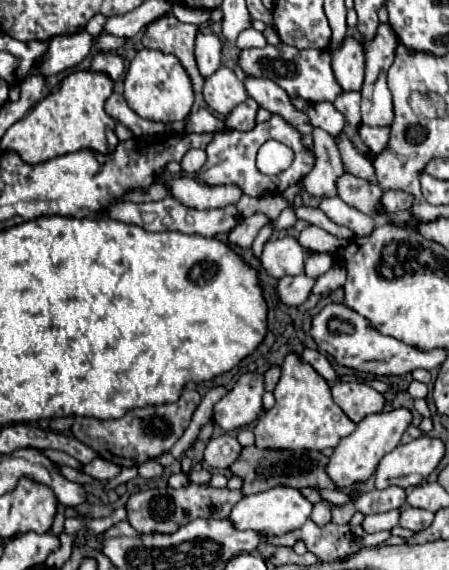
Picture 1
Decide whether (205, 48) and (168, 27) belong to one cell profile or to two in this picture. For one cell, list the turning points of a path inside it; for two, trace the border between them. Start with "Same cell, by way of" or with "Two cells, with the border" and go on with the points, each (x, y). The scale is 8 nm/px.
Two cells, with the border (201, 31), (197, 34), (197, 37), (195, 38), (194, 53), (199, 72), (205, 78)

